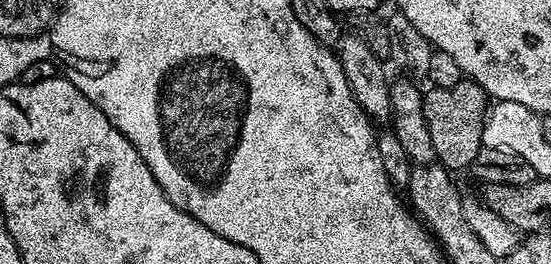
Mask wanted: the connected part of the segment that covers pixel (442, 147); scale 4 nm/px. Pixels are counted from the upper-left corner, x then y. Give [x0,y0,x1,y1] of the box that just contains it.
[423,78,487,170]

